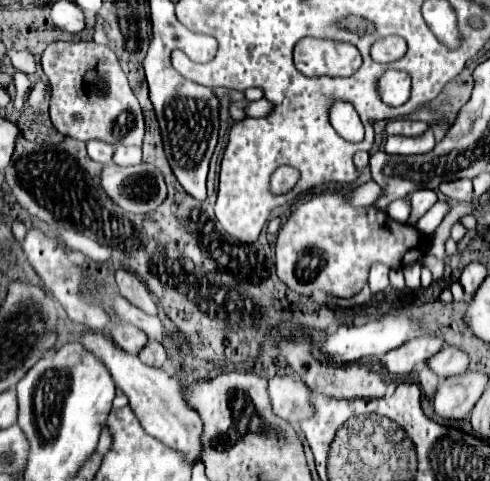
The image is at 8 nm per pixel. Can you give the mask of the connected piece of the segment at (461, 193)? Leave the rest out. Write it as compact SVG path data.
M462 178L462 180L456 180L456 182L444 182L440 184L440 192L444 196L448 196L450 200L470 200L474 198L472 194L472 182Z

